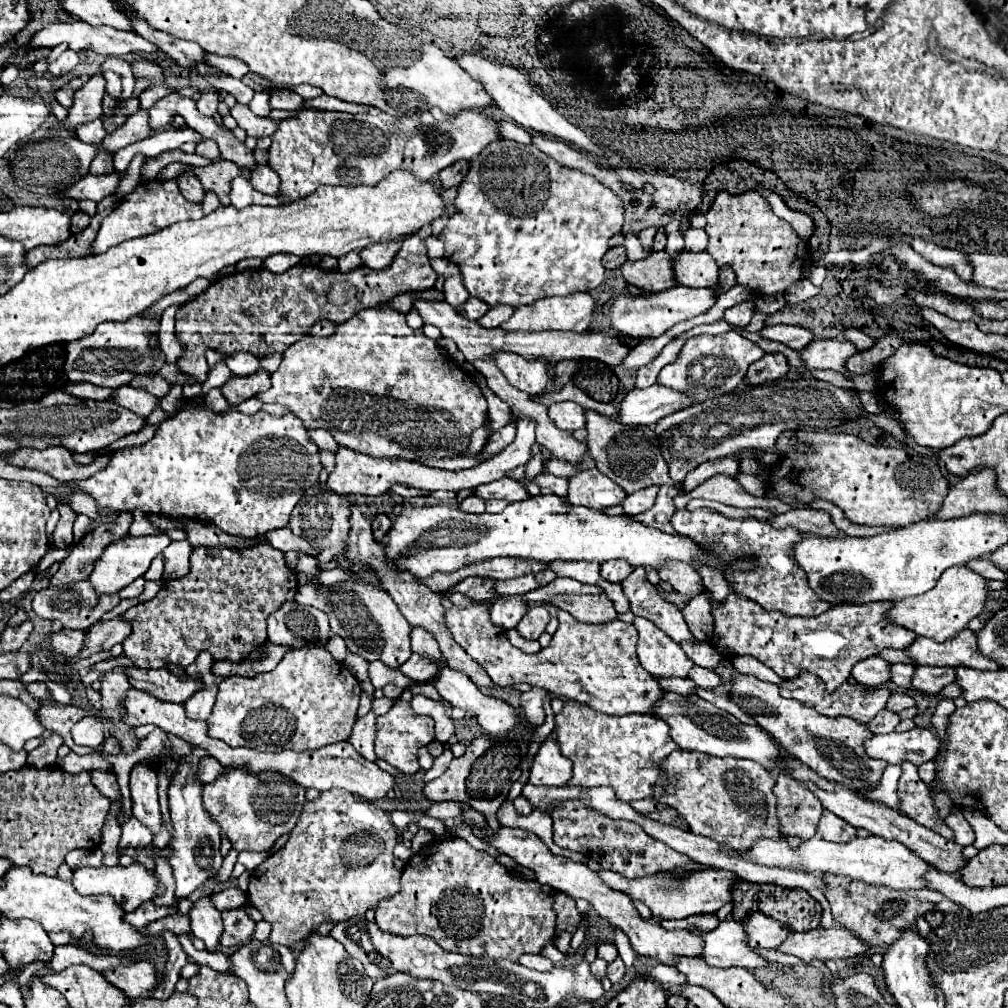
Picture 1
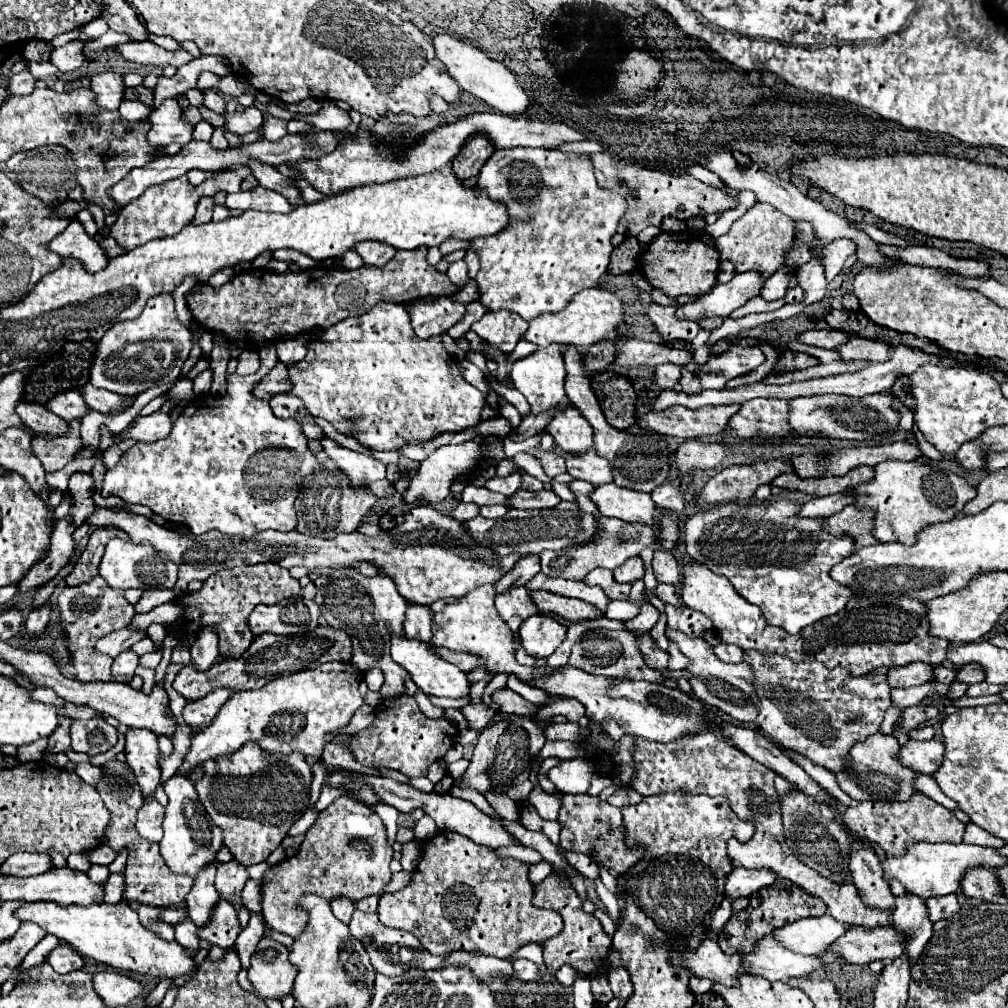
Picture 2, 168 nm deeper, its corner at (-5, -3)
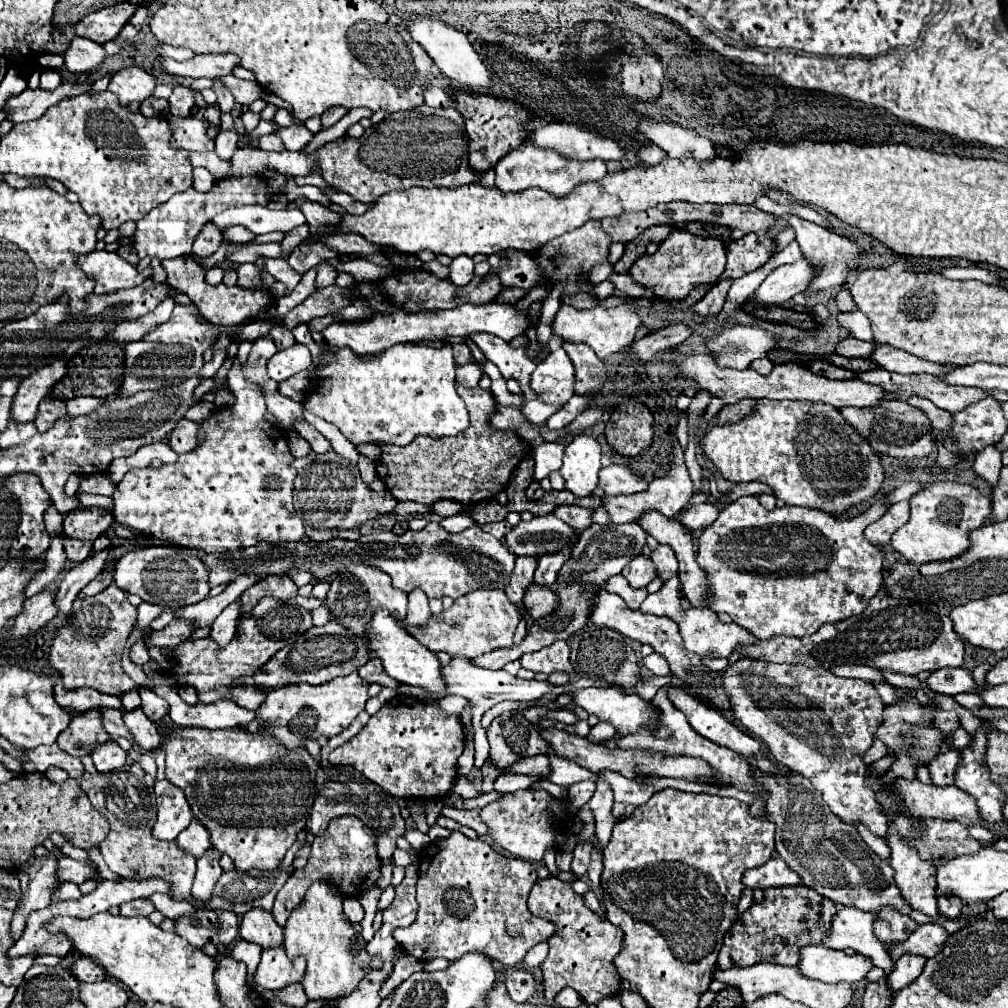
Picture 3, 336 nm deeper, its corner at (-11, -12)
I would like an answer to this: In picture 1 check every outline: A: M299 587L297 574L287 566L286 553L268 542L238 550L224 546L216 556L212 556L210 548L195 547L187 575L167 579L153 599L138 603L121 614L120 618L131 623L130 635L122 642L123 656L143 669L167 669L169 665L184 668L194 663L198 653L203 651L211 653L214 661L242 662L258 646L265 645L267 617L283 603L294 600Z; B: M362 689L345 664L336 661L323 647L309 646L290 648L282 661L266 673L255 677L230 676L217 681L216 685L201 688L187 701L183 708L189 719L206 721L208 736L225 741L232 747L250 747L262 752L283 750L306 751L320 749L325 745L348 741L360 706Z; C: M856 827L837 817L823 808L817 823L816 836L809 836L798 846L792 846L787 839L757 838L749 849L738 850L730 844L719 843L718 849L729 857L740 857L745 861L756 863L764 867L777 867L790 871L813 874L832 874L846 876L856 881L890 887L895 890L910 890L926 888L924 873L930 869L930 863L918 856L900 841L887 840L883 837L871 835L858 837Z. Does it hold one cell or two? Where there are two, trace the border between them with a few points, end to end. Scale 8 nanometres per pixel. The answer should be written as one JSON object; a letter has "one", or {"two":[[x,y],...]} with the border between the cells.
{"A":"one","B":{"two":[[217,683],[215,700],[206,721]]},"C":{"two":[[816,835],[833,841],[845,841],[856,836]]}}

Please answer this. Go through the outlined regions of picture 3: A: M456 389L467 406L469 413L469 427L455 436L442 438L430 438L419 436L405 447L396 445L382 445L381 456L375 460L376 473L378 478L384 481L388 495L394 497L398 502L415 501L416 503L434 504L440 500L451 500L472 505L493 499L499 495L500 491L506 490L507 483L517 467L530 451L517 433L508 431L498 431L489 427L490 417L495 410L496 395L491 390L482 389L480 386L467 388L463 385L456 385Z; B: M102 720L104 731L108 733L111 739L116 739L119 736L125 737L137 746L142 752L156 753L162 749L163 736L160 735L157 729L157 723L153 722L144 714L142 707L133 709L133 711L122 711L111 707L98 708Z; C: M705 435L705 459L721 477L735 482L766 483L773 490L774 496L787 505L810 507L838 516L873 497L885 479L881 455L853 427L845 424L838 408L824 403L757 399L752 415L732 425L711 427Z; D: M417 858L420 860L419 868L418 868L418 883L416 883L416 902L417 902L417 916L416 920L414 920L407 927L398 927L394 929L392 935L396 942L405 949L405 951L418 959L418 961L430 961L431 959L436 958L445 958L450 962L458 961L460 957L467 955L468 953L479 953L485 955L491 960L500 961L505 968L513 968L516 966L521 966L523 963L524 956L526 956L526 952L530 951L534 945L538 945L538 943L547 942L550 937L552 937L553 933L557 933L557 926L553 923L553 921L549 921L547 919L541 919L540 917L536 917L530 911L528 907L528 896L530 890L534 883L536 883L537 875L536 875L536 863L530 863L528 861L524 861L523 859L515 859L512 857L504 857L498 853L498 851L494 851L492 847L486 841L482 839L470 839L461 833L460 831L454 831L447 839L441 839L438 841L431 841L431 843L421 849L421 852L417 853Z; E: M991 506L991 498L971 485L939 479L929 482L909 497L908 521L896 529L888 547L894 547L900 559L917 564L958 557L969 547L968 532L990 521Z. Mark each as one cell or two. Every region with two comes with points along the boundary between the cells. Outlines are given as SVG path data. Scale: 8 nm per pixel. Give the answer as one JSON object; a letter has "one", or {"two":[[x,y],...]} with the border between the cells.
{"A":"one","B":{"two":[[123,711],[122,720],[131,739]]},"C":"one","D":"one","E":"one"}

